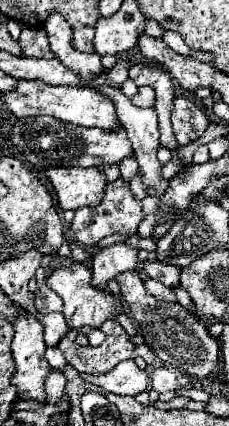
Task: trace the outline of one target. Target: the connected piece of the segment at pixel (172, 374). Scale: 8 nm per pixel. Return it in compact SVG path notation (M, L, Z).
M156 368L152 370L150 378L152 378L152 388L156 392L176 392L192 388L190 380L178 368Z

